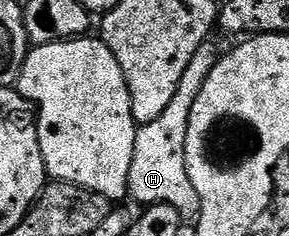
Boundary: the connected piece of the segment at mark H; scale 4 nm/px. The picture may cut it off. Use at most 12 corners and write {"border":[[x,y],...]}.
{"border":[[195,51],[167,111],[138,135],[128,196],[198,216],[187,177],[191,107],[219,60]]}

